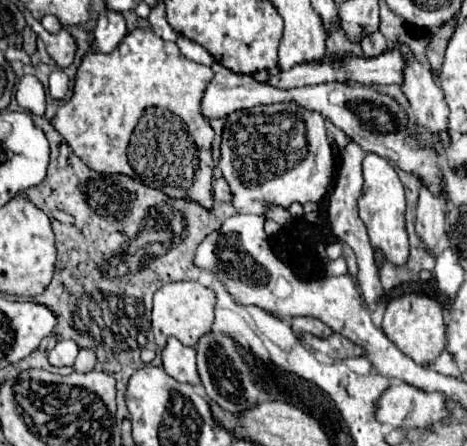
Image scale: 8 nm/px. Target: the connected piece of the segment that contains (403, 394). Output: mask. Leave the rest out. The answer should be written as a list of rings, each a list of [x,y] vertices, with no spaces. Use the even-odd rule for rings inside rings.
[[[407,383],[389,385],[375,403],[379,423],[391,427],[431,427],[447,417],[441,393],[425,393]]]

